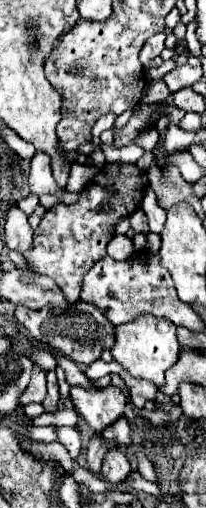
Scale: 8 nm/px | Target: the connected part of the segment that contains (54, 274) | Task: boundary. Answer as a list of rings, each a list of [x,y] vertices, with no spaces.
[[[104,162],[94,178],[84,186],[84,190],[80,192],[78,202],[66,206],[66,204],[56,204],[50,210],[46,210],[46,214],[42,216],[40,224],[42,224],[42,234],[34,234],[34,250],[30,250],[30,254],[26,254],[26,260],[30,262],[30,266],[34,268],[34,272],[38,274],[46,274],[50,278],[56,280],[56,284],[62,288],[62,292],[66,294],[66,298],[70,302],[78,302],[80,300],[80,290],[82,290],[82,278],[84,274],[106,256],[106,244],[112,240],[114,236],[114,226],[124,218],[134,214],[136,210],[142,208],[142,196],[144,190],[148,186],[148,172],[140,170],[136,164],[126,164],[126,162]]]

